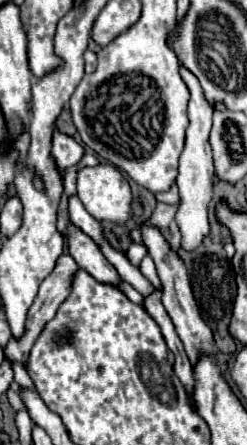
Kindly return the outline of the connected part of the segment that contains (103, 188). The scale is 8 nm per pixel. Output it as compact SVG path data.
M110 163L78 173L78 199L100 223L126 223L132 217L132 191L124 175Z

